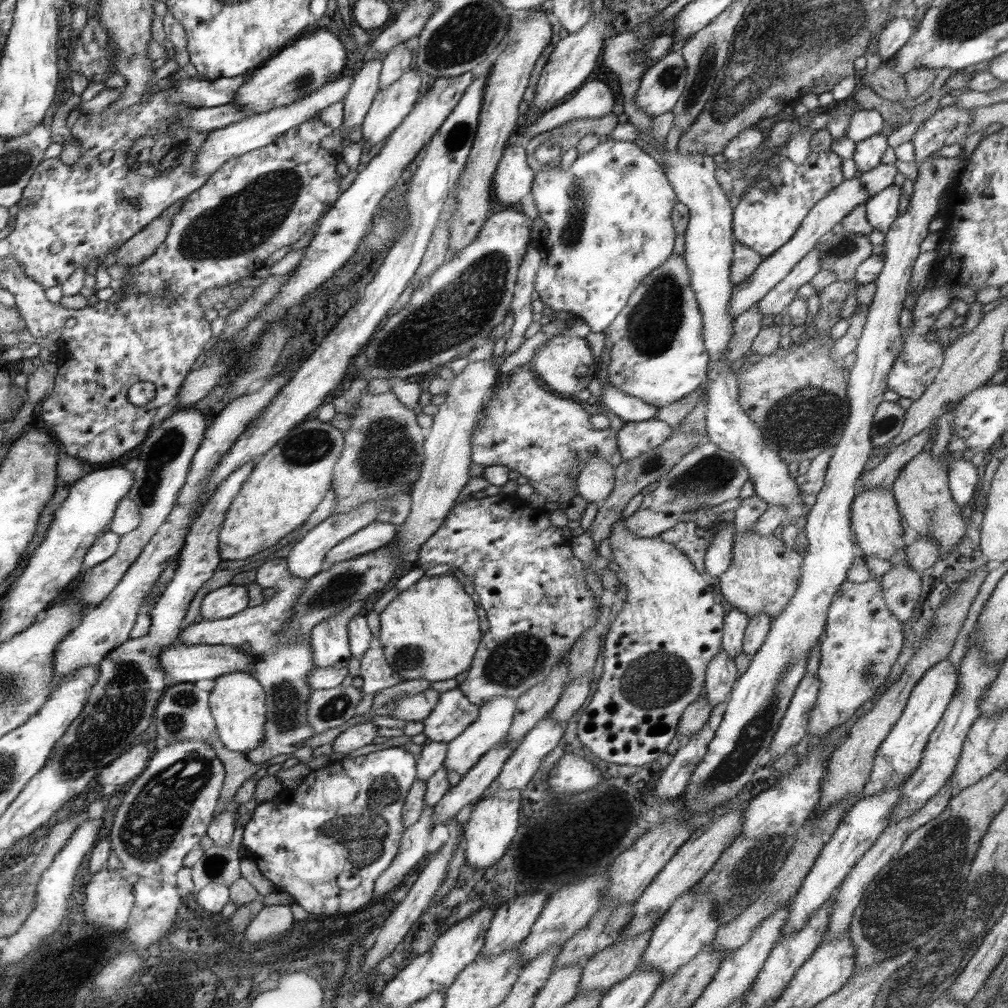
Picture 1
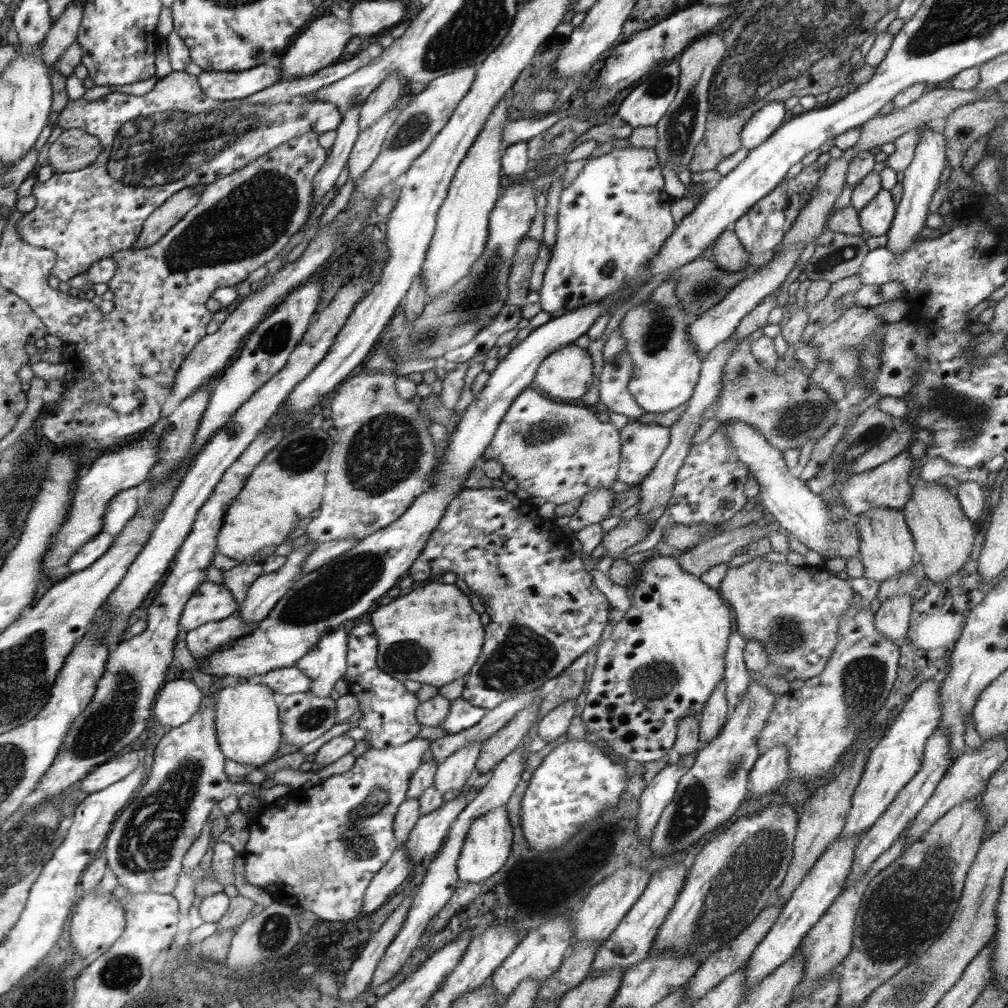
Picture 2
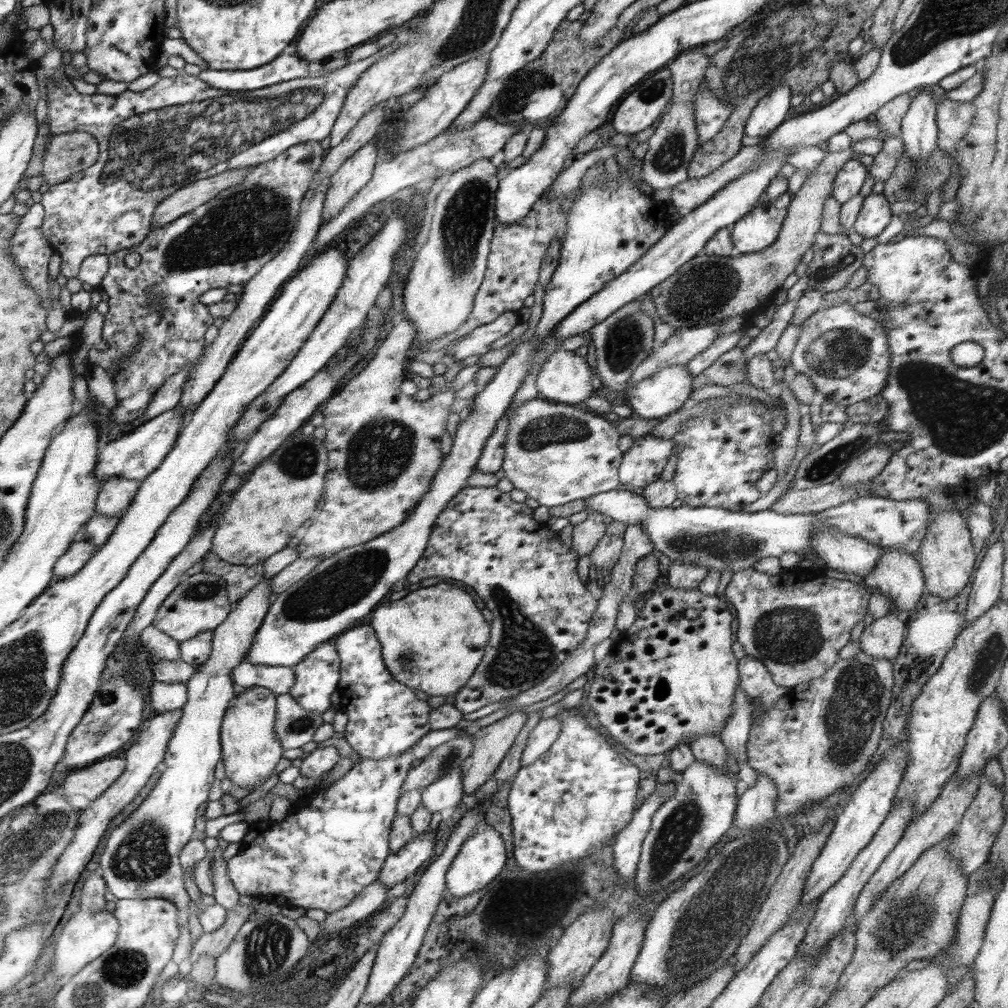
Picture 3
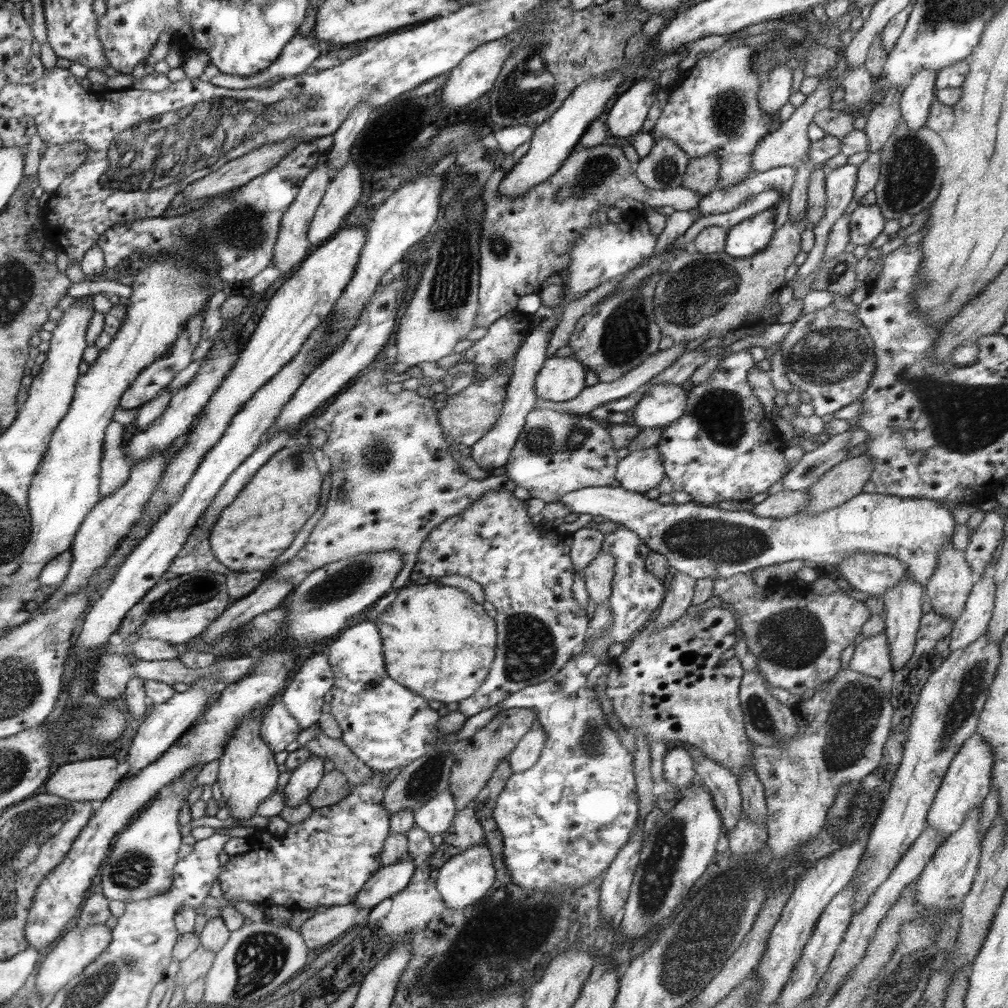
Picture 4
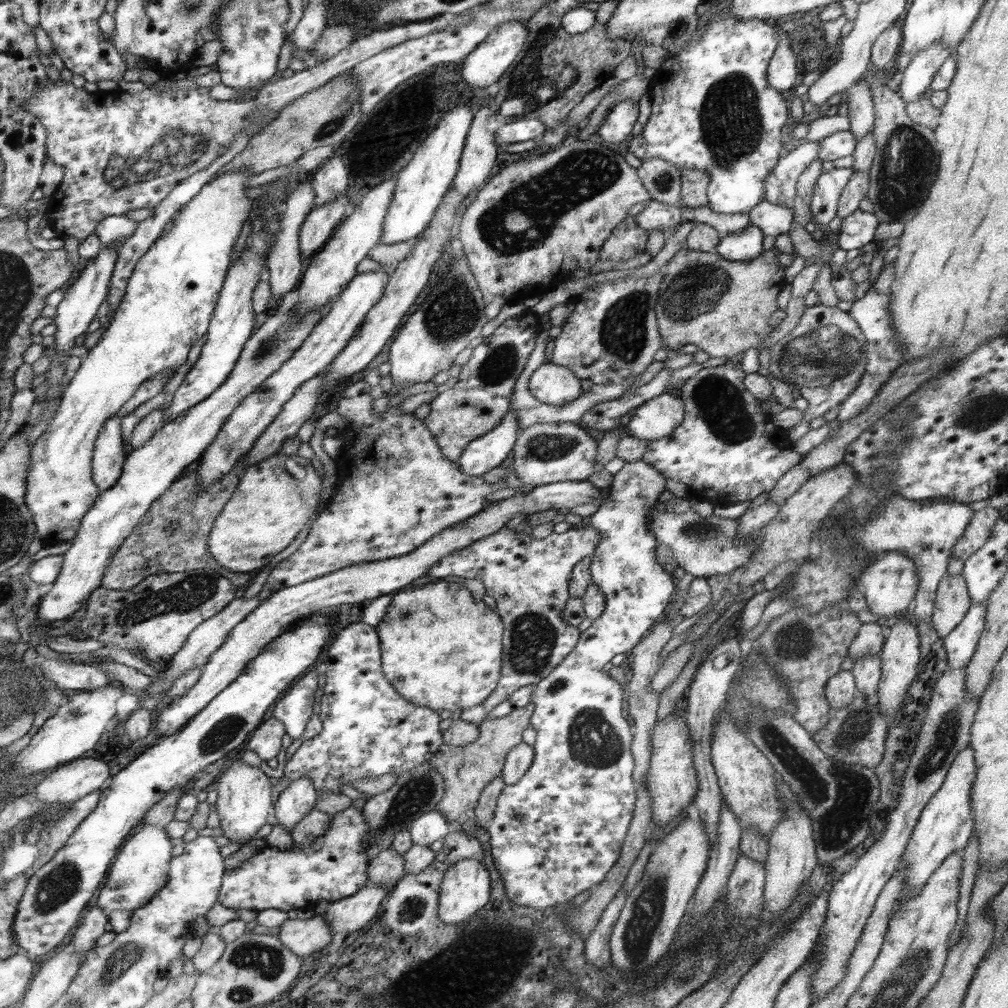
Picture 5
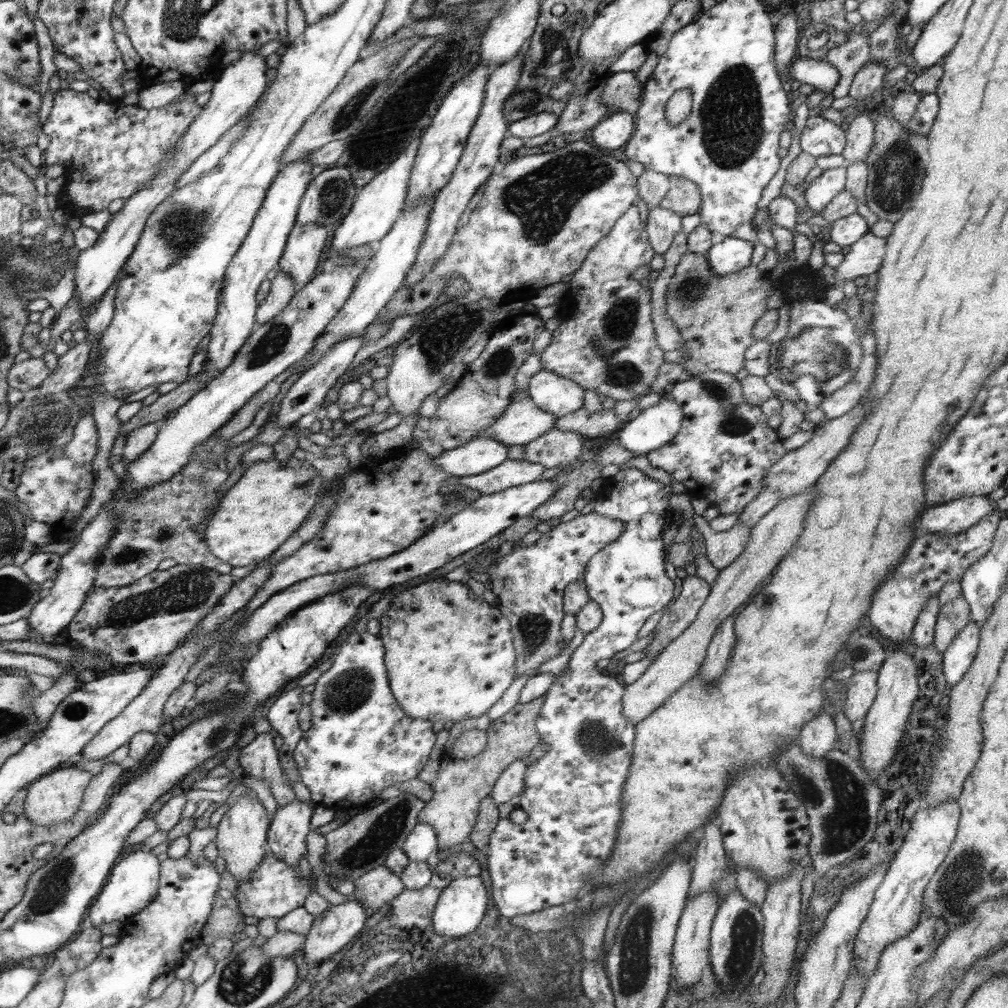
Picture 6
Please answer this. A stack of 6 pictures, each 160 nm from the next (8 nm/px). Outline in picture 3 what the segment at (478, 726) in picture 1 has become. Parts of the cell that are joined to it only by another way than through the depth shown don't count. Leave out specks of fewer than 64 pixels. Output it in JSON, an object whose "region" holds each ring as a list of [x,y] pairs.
{"region":[[[457,766],[456,768],[453,768],[452,772],[437,778],[430,786],[427,786],[421,790],[421,805],[424,806],[424,808],[427,808],[430,814],[440,812],[441,810],[446,810],[446,808],[454,808],[454,806],[462,800],[464,792],[460,773],[460,767]]]}

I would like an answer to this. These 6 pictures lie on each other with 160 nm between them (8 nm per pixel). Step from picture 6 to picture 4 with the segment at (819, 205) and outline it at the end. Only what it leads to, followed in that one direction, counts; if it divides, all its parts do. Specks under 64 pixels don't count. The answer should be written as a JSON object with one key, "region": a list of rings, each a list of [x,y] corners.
{"region":[[[846,163],[836,169],[828,170],[825,175],[824,214],[819,223],[814,227],[815,245],[808,253],[808,257],[797,270],[797,284],[805,279],[816,267],[820,266],[827,238],[834,223],[844,215],[848,204],[856,192],[858,166]]]}

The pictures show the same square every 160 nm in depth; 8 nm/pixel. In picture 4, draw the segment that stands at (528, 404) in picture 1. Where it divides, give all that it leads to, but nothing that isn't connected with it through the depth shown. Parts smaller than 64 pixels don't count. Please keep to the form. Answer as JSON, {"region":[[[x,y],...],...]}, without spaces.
{"region":[[[534,409],[526,418],[525,429],[521,431],[505,467],[506,475],[517,486],[526,488],[531,498],[556,503],[563,494],[581,488],[618,486],[614,480],[616,464],[619,463],[612,439],[597,420],[554,410]]]}

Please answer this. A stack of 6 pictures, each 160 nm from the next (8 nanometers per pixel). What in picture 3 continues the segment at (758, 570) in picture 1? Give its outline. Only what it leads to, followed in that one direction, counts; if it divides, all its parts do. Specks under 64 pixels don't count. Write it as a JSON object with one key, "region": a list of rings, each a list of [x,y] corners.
{"region":[[[801,564],[794,569],[782,569],[776,575],[761,573],[754,567],[733,572],[732,578],[725,588],[724,600],[730,602],[733,609],[736,610],[736,620],[738,620],[736,640],[744,647],[746,654],[752,656],[752,658],[756,658],[756,660],[760,660],[760,662],[764,664],[768,669],[768,672],[770,672],[775,684],[778,684],[778,686],[783,685],[784,688],[790,690],[800,683],[810,683],[811,681],[822,677],[827,670],[830,670],[830,667],[835,665],[835,662],[839,659],[838,653],[840,652],[840,649],[844,648],[844,646],[850,642],[850,631],[852,628],[854,628],[860,620],[869,620],[868,612],[870,595],[871,590],[855,579],[832,574],[828,571],[820,571],[812,565],[806,569],[804,568],[804,565]]]}

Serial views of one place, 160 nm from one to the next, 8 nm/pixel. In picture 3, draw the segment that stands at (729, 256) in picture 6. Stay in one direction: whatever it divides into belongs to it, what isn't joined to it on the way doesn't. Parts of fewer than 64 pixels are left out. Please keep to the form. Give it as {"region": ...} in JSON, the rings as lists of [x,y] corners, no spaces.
{"region":[[[785,192],[776,199],[771,199],[770,201],[759,204],[731,226],[732,242],[734,248],[738,250],[740,255],[752,254],[764,250],[777,239],[782,221],[785,219],[788,206],[790,206],[790,202],[792,202],[793,198],[794,196],[791,197],[790,193]]]}

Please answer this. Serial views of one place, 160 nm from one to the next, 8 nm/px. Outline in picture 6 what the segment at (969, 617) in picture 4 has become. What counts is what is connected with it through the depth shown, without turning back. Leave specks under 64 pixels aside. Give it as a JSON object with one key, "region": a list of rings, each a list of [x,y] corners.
{"region":[[[971,620],[944,651],[942,671],[949,687],[958,684],[970,668],[979,647],[980,629]]]}

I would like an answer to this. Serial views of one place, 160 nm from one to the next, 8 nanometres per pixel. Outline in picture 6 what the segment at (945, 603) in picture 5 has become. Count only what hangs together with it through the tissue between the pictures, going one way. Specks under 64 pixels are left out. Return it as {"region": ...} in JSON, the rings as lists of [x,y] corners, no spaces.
{"region":[[[964,597],[949,601],[940,609],[935,624],[935,637],[933,645],[940,654],[951,645],[959,632],[971,621],[969,604]]]}

